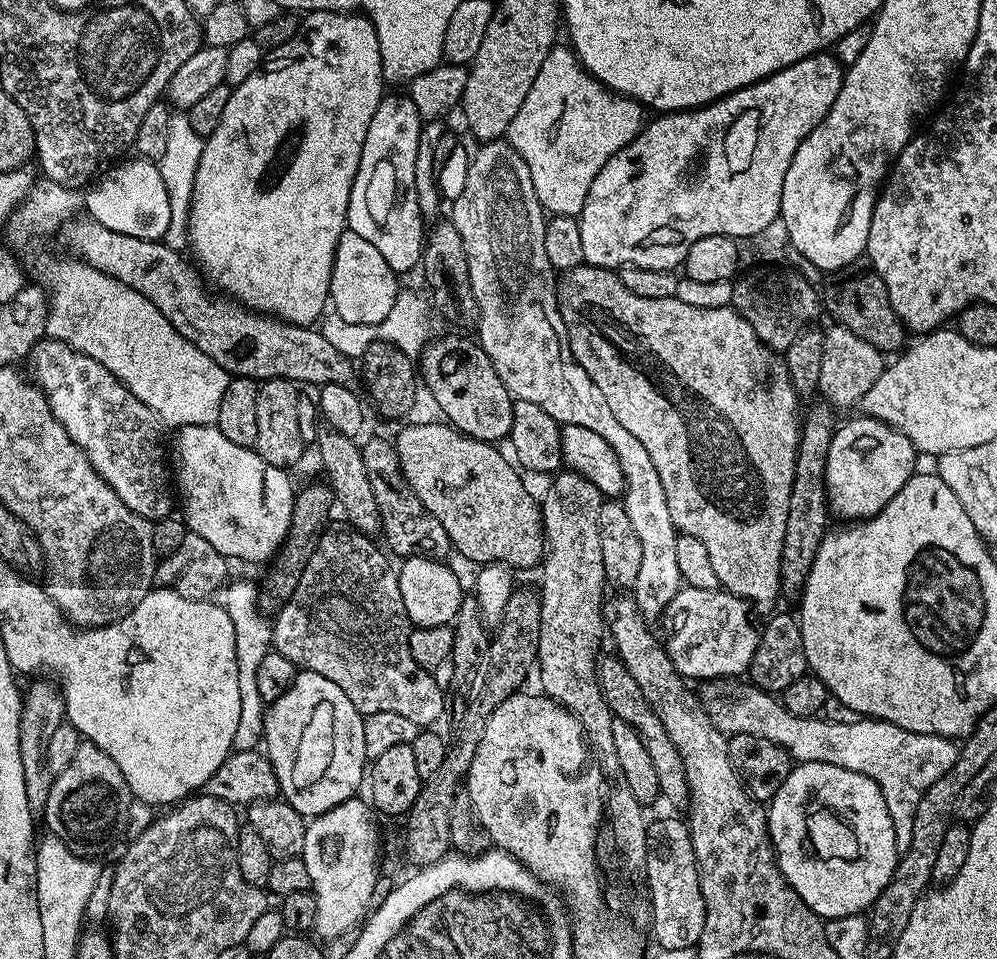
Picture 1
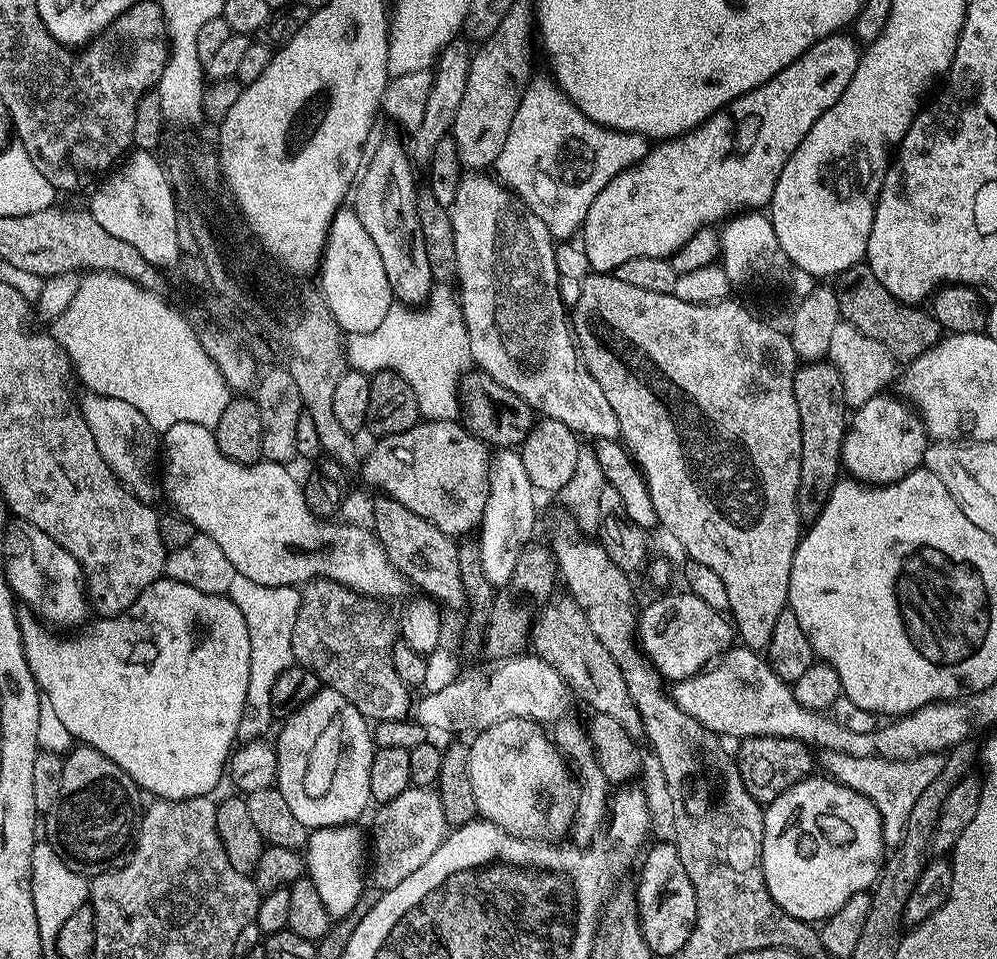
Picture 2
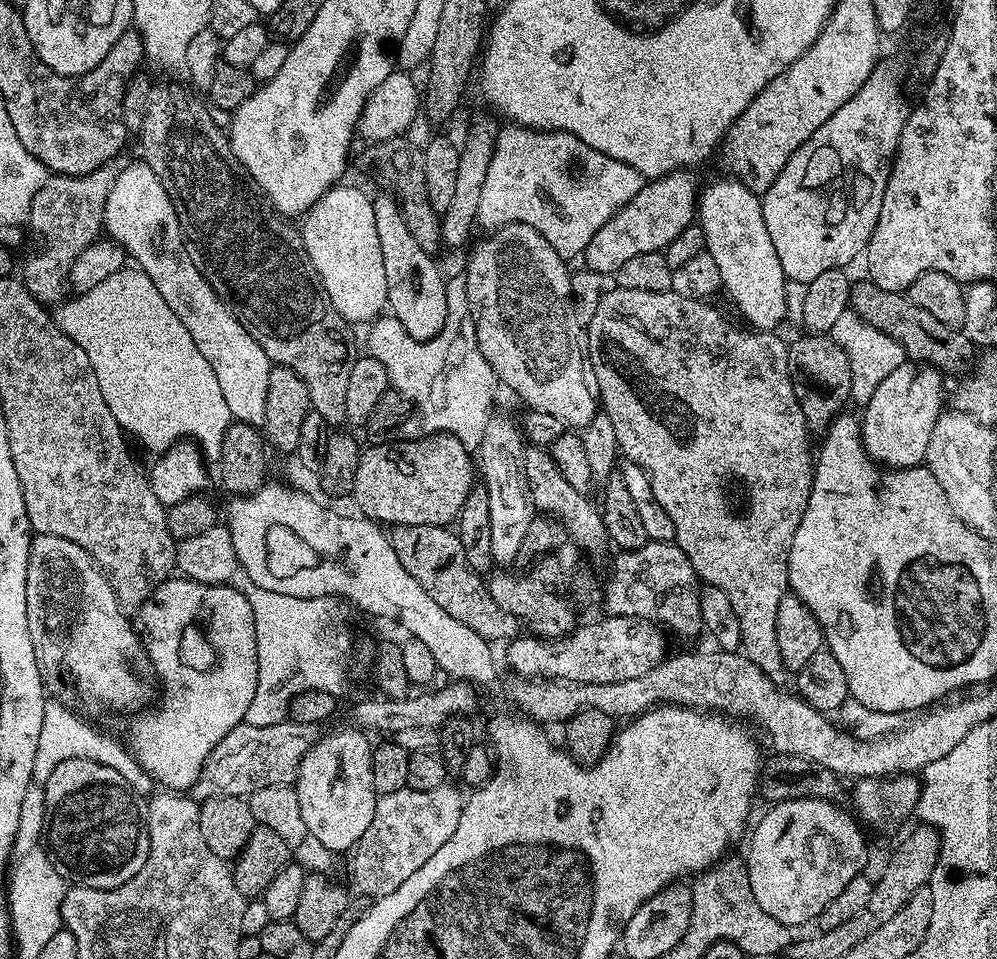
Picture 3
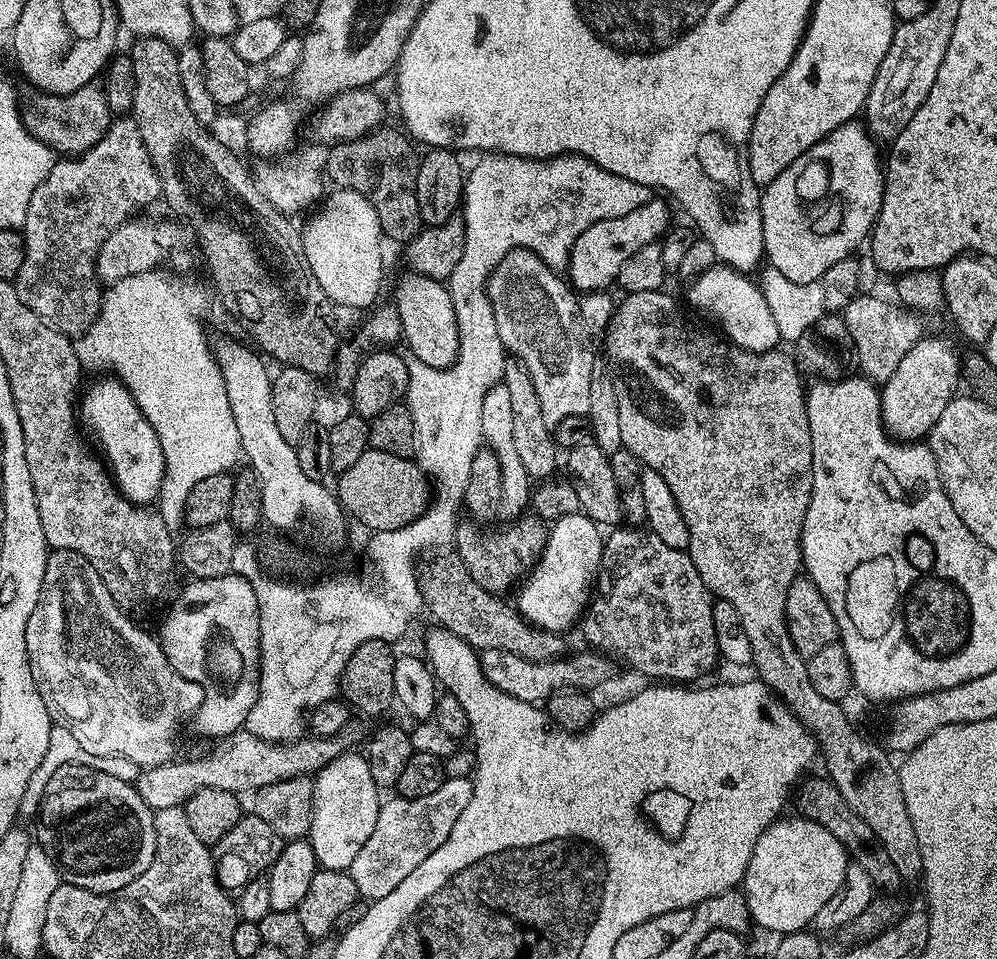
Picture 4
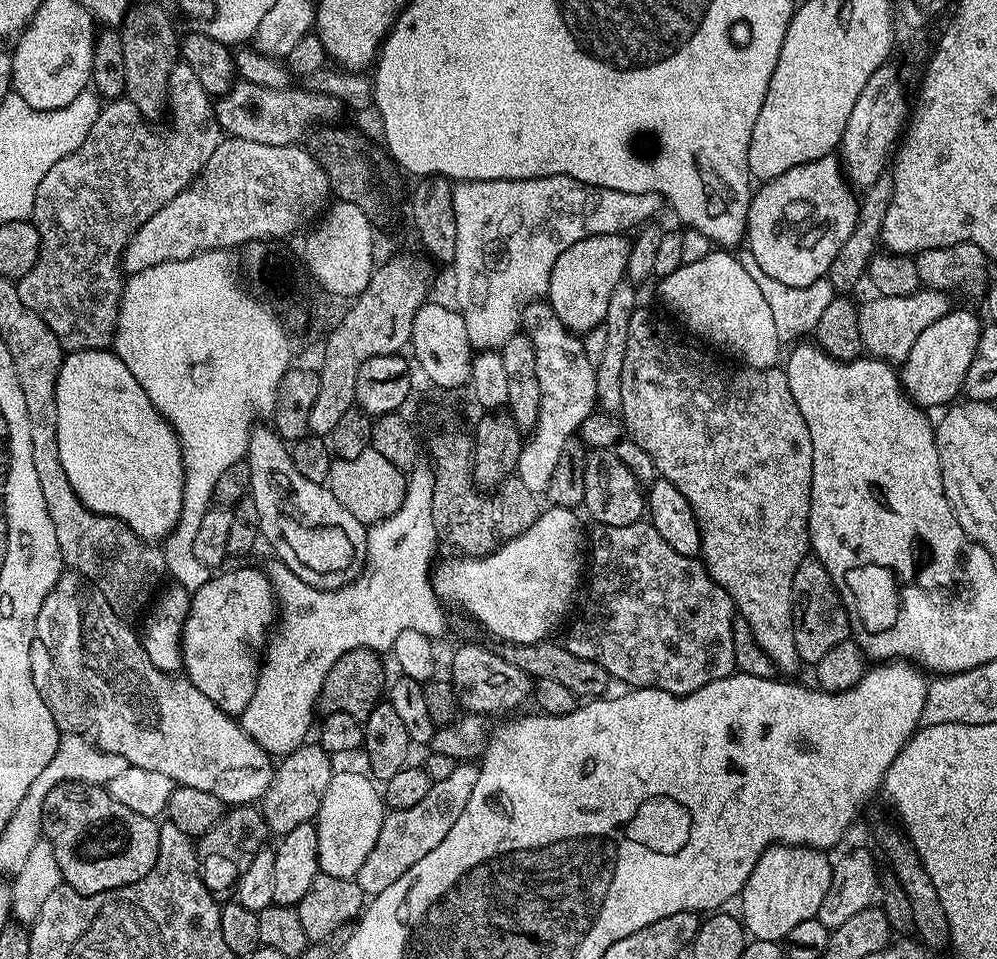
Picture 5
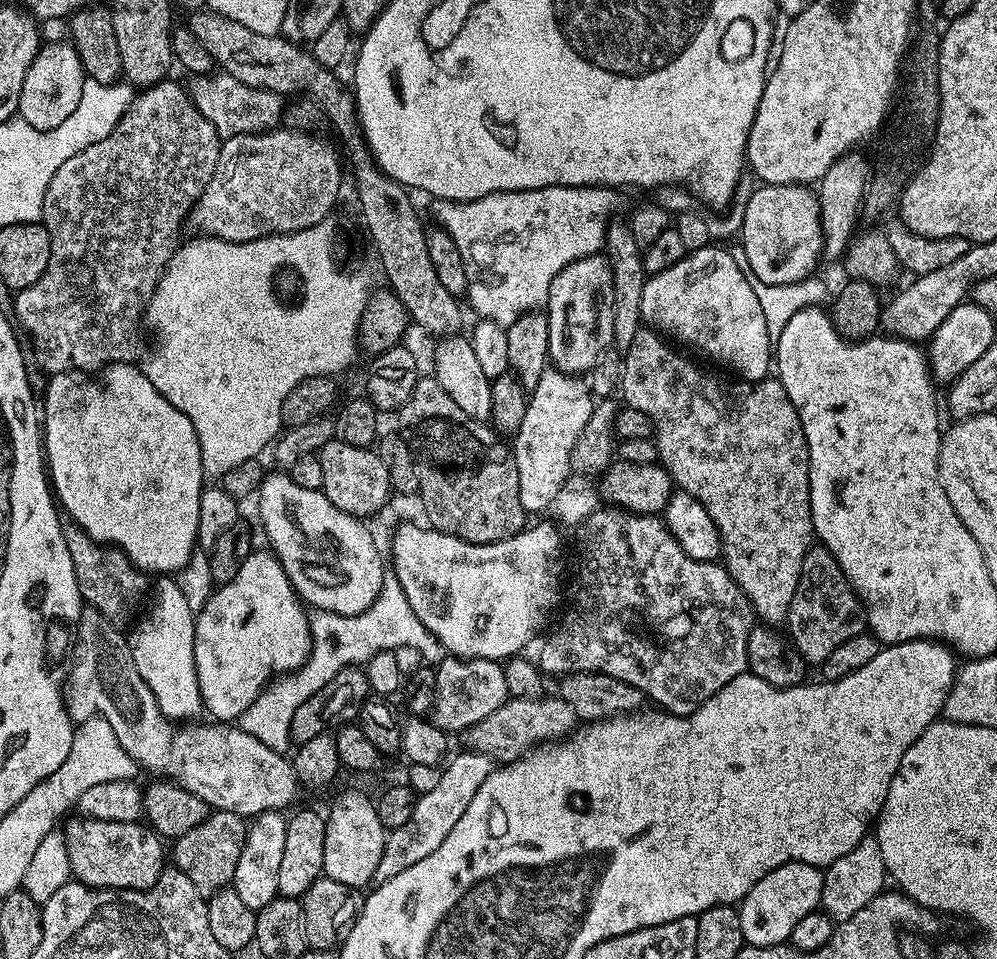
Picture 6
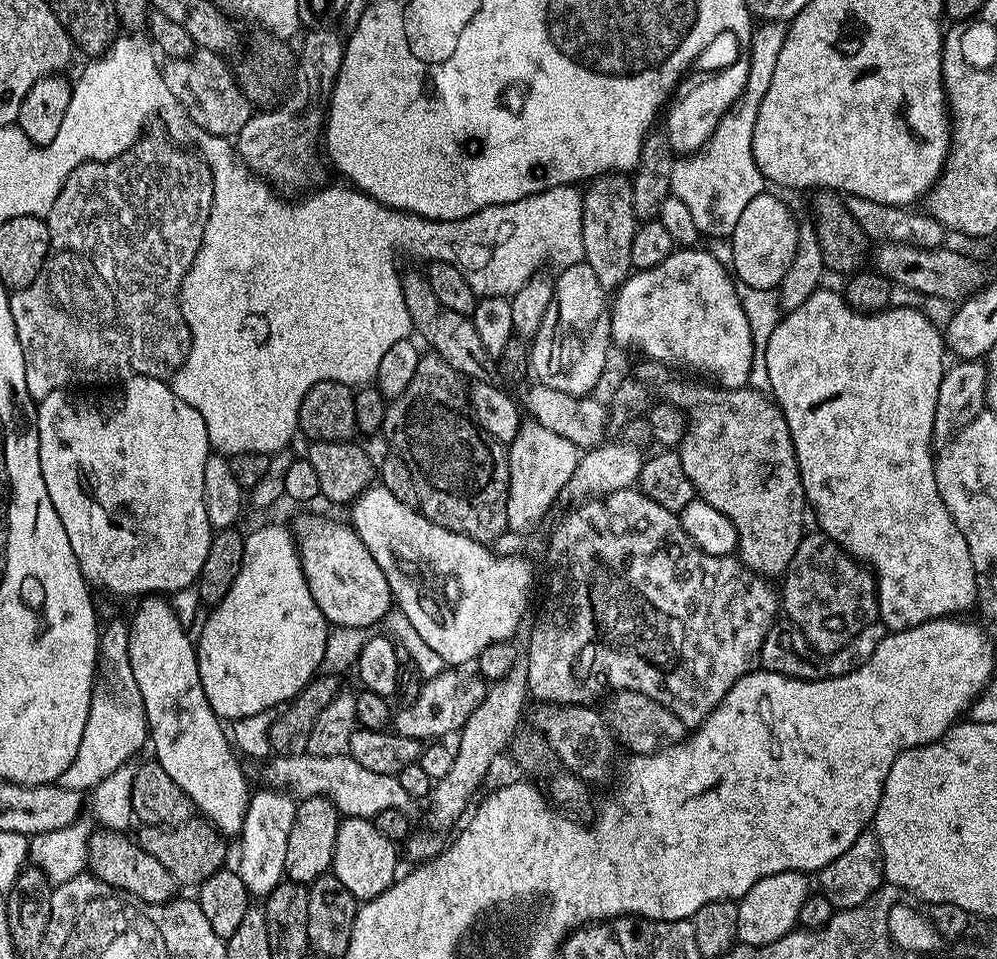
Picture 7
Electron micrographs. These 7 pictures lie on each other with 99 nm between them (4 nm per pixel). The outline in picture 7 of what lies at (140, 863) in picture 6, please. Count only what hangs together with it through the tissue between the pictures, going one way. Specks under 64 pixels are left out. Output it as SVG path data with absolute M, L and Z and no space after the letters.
M96 830L89 838L88 865L91 875L110 886L120 888L132 896L151 904L167 904L177 895L178 885L174 877L158 862L142 850L131 835L123 831Z

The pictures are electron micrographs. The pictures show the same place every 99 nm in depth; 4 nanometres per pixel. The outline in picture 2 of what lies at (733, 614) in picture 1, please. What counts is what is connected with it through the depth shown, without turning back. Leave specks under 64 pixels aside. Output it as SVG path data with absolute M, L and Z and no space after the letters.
M681 590L677 596L664 596L653 604L639 609L636 622L638 647L648 657L649 664L660 673L665 681L675 682L685 680L698 674L709 664L720 659L734 644L734 624L725 613L714 610L702 602L694 593Z

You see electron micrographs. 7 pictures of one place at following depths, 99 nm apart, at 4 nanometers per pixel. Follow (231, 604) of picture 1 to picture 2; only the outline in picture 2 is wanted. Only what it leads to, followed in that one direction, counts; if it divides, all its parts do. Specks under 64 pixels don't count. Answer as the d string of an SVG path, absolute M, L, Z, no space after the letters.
M237 575L226 595L234 602L234 606L238 606L238 610L242 610L242 618L246 618L246 630L250 630L250 684L246 686L246 706L242 706L236 739L240 742L259 740L269 735L268 727L274 721L274 682L278 682L278 674L282 674L282 670L294 664L292 639L302 592L299 587L261 586L259 582L250 582L250 578Z

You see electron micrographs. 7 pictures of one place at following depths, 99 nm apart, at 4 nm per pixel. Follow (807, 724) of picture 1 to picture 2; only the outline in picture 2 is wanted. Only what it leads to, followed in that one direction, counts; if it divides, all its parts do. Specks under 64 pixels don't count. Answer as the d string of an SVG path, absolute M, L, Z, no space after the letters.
M821 751L818 756L825 773L831 779L845 784L850 790L862 794L870 800L878 810L882 824L882 838L889 849L897 848L906 834L906 822L910 822L910 810L914 810L914 802L922 795L922 790L938 778L944 765L944 756L929 754L918 756L914 760L887 760L881 756L854 758L841 752Z

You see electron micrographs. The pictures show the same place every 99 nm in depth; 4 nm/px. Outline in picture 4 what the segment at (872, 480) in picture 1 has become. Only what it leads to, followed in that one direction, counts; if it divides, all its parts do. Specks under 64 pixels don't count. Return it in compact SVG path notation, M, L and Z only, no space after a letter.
M925 335L898 362L898 370L880 388L880 413L888 435L901 442L920 442L931 432L942 410L962 384L962 356L944 336Z

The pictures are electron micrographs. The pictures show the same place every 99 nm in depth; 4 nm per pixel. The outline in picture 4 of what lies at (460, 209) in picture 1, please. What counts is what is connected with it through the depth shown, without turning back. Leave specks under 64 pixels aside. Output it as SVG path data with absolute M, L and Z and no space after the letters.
M513 248L490 274L488 297L494 310L494 322L498 325L498 338L502 338L505 353L526 366L530 382L534 382L534 390L538 390L538 402L542 402L544 419L549 425L555 426L568 416L585 415L590 410L590 382L598 371L598 352L592 349L593 337L583 329L578 296L569 281L559 271L545 266L535 252Z

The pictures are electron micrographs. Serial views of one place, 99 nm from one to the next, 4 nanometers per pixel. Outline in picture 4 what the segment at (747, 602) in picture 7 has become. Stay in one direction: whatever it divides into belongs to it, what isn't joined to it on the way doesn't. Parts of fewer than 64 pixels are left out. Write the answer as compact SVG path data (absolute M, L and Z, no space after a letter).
M620 526L607 533L594 595L579 628L589 649L617 661L625 660L634 671L649 676L649 681L700 682L720 660L718 642L714 642L713 603L712 592L685 549L666 546L662 538L639 527Z

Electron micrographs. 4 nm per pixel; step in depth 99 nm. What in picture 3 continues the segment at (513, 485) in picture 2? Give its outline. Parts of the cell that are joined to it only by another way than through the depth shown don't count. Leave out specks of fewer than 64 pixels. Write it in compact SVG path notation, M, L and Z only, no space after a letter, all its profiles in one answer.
M489 415L486 430L482 433L482 442L474 450L478 461L478 476L490 498L490 550L493 561L500 566L508 566L520 554L522 538L526 538L526 529L534 515L530 486L526 482L524 465L525 437L521 429L516 428L504 416Z

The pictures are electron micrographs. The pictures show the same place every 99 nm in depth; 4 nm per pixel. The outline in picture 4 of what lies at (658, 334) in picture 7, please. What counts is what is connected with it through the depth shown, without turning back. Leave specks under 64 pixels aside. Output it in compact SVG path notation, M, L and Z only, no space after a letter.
M720 262L715 268L698 274L687 288L689 302L702 315L709 316L721 328L719 331L737 348L751 352L771 352L781 343L778 325L774 323L774 318L770 318L770 306L766 306L766 298L759 283L751 275Z

